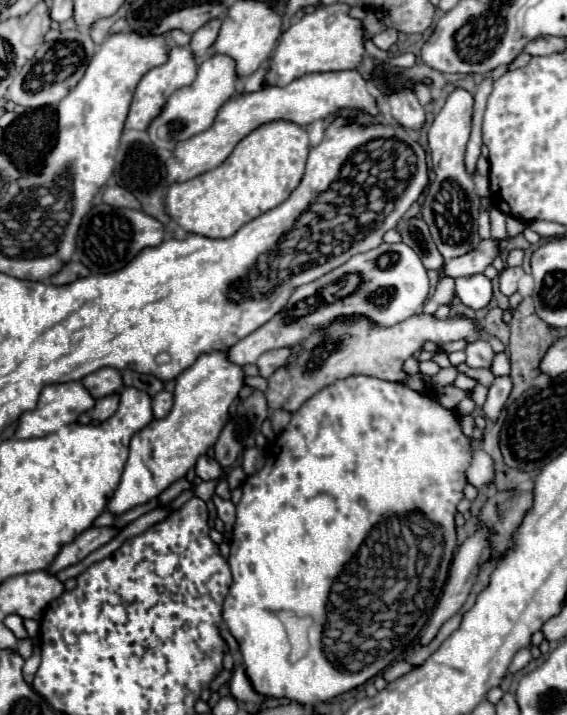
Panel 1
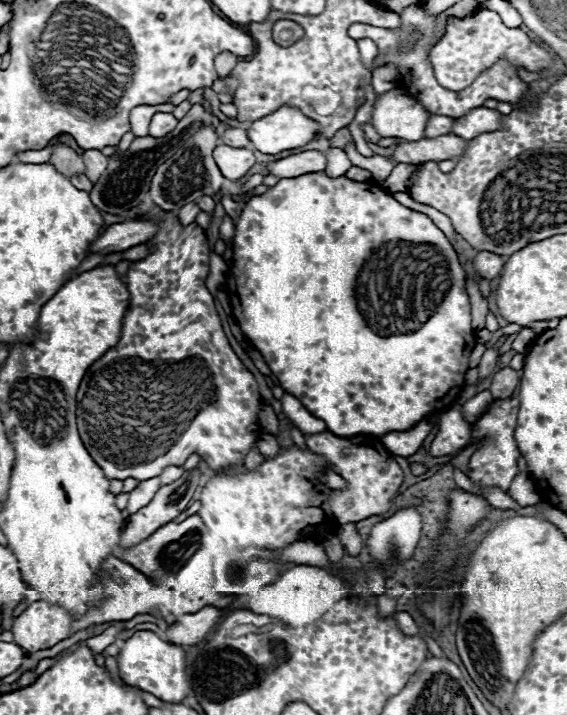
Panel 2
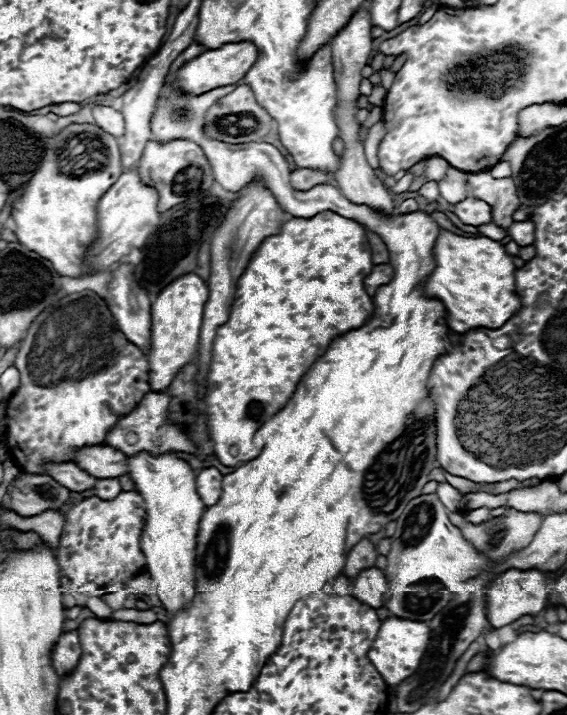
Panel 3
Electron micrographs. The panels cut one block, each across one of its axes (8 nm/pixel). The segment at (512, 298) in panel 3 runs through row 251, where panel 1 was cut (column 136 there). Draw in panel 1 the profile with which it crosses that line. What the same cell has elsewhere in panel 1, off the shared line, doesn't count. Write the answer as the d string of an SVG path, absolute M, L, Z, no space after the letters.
M228 350L200 354L198 360L176 380L174 406L164 420L152 420L130 442L130 456L124 466L120 484L108 502L110 512L122 514L138 504L146 504L166 490L172 482L194 468L198 456L206 454L218 440L232 402L244 386L244 370L228 360Z

